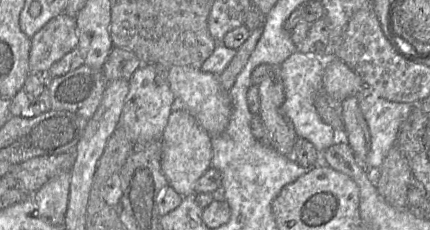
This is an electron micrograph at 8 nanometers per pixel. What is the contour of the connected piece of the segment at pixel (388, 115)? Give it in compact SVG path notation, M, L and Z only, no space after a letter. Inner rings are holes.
M369 91L360 95L360 109L367 122L371 147L368 166L378 170L390 149L395 145L401 124L407 119L413 105L388 101Z

